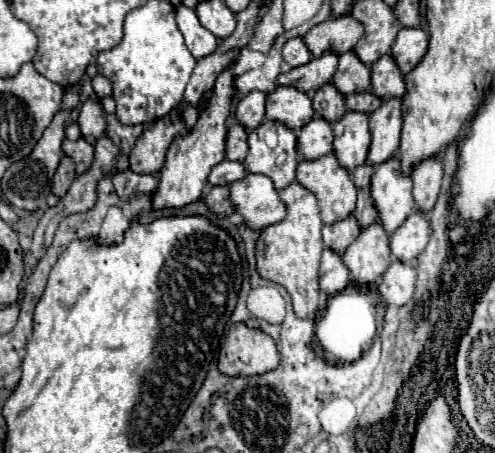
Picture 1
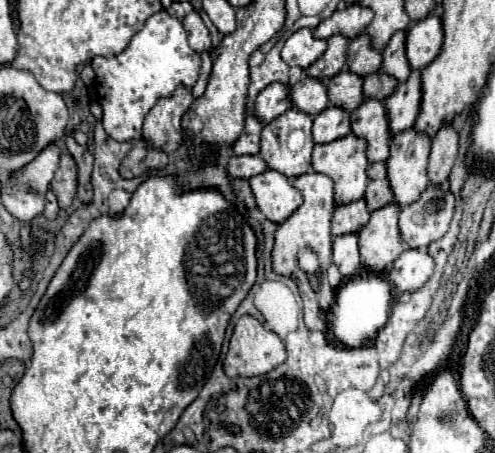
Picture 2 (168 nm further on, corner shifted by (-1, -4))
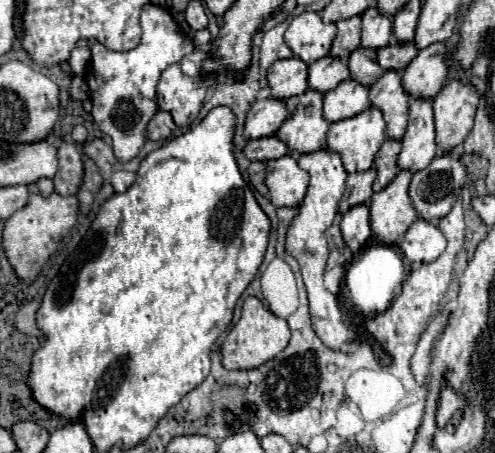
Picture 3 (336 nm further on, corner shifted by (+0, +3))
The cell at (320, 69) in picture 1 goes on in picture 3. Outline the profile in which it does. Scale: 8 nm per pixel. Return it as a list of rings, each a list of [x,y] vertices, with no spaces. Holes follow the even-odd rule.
[[[360,17],[338,21],[336,27],[338,27],[338,33],[334,37],[330,55],[340,59],[340,61],[344,61],[360,45]]]

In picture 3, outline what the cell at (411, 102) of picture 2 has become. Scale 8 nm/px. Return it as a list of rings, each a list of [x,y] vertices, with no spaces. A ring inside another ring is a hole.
[[[444,43],[430,45],[412,59],[402,71],[402,87],[410,97],[432,101],[448,79],[448,47]]]

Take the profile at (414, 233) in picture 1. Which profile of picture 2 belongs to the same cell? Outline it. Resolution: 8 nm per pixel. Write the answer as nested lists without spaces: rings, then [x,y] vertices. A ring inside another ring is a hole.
[[[429,184],[419,200],[401,208],[399,228],[411,248],[427,248],[449,230],[455,212],[455,196],[449,184]]]

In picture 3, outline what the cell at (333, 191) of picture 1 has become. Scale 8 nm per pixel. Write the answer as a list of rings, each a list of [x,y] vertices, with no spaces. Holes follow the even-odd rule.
[[[372,107],[350,119],[332,123],[326,137],[326,149],[342,157],[346,173],[368,171],[382,143],[384,119],[382,113]]]

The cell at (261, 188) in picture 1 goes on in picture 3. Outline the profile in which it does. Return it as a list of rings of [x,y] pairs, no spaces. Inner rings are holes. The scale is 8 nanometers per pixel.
[[[292,155],[266,163],[264,183],[274,207],[296,207],[308,189],[308,173],[302,171]]]

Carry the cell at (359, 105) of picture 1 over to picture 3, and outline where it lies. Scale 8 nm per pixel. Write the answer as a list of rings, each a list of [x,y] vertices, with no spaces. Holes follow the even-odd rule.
[[[414,43],[388,45],[376,53],[376,61],[384,71],[390,71],[390,69],[402,71],[416,57],[416,53],[418,53],[418,49],[414,47]]]

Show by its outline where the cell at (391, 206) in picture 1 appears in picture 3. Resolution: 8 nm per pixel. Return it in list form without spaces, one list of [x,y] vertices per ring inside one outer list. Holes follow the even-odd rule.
[[[410,99],[408,103],[408,127],[402,137],[402,149],[398,153],[398,167],[402,171],[422,171],[438,155],[434,143],[434,117],[432,103],[424,99]]]

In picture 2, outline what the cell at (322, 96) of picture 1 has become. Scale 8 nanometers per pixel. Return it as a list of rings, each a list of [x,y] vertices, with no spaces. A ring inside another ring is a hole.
[[[341,70],[337,76],[331,76],[329,80],[325,80],[325,84],[329,92],[329,102],[333,106],[353,112],[365,100],[363,76],[357,76],[349,70]]]

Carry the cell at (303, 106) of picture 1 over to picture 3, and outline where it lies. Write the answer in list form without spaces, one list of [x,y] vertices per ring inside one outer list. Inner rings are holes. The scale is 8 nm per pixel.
[[[324,57],[308,65],[308,89],[328,93],[336,89],[344,79],[348,79],[348,67],[336,57]]]

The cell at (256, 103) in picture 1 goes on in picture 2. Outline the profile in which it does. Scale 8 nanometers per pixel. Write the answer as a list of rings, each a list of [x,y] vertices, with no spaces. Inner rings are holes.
[[[269,84],[263,88],[255,100],[257,118],[263,122],[271,122],[273,118],[281,116],[285,110],[293,106],[289,98],[289,84]]]

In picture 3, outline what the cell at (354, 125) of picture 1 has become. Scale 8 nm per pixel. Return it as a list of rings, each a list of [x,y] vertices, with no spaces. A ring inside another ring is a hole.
[[[386,71],[376,85],[370,87],[370,107],[382,111],[386,121],[386,137],[400,141],[408,123],[408,95],[402,89],[400,73]]]

